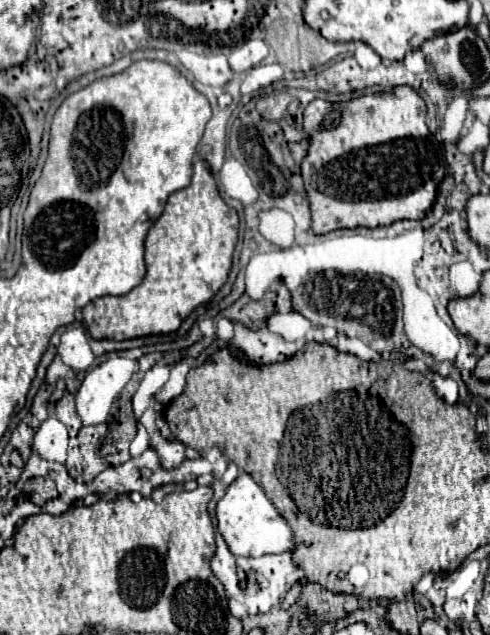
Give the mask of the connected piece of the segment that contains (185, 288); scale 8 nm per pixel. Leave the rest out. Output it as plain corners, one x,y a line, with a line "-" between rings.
197,160
191,184
169,196
163,214
145,236
147,272
143,282
123,296
101,296
83,308
83,322
91,338
127,340
175,332
195,306
209,302
227,282
237,228
237,212
219,196
209,166

